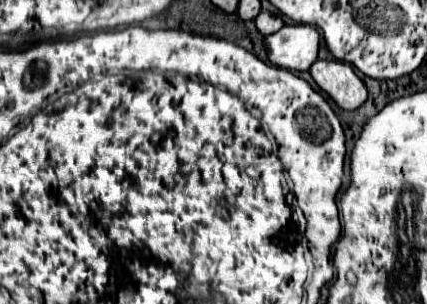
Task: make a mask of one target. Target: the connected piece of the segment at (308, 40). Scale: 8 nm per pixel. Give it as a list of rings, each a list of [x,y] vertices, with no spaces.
[[[286,24],[278,32],[266,36],[268,60],[292,72],[308,70],[318,58],[320,34],[314,26]]]

